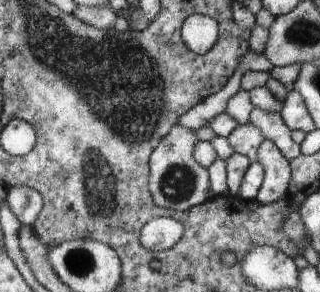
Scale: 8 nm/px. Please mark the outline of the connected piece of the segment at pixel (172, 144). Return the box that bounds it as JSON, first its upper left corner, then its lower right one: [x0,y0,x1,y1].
[148,126,213,212]

